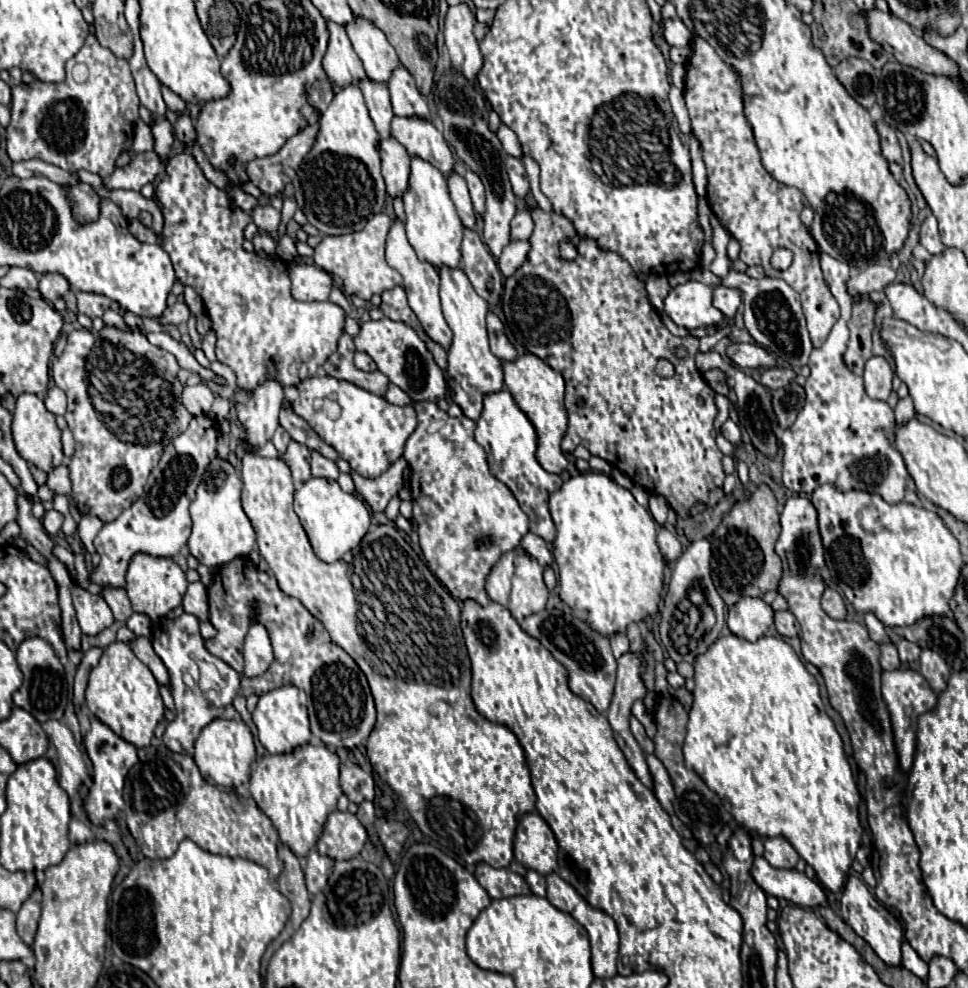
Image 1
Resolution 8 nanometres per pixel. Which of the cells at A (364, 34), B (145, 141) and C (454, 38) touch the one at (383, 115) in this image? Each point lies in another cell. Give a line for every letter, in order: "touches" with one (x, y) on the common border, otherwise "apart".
A: touches (374, 80)
B: apart
C: apart

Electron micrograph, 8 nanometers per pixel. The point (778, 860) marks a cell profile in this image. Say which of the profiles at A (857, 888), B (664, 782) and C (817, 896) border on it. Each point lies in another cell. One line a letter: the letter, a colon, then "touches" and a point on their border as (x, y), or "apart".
A: apart
B: apart
C: touches (776, 866)

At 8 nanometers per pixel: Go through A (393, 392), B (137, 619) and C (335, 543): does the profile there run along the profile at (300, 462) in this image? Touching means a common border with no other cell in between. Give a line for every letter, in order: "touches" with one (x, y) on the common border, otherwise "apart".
A: apart
B: apart
C: touches (305, 481)

